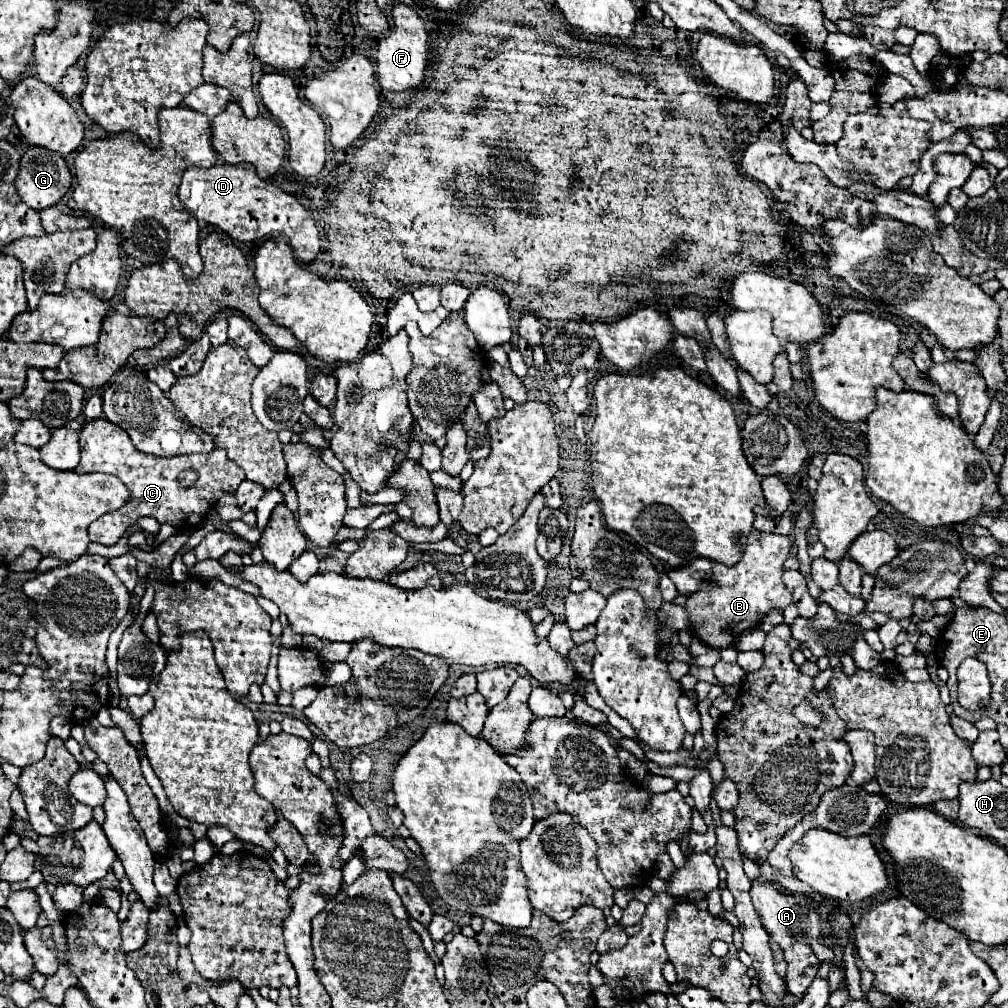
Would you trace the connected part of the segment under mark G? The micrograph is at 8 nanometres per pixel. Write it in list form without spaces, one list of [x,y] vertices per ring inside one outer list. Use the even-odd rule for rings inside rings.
[[[30,148],[14,182],[20,198],[34,210],[56,206],[70,190],[72,174],[62,156],[46,148]]]

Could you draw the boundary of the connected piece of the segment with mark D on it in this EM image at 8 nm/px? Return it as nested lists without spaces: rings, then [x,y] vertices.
[[[216,164],[212,168],[186,168],[180,184],[180,202],[194,218],[218,226],[238,242],[254,242],[266,236],[284,234],[290,240],[296,258],[304,264],[316,260],[320,252],[318,228],[306,208],[294,196],[258,178],[252,164]]]

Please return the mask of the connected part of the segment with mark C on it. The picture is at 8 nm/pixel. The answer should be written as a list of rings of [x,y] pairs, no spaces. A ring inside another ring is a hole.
[[[104,418],[94,420],[82,428],[80,464],[76,470],[82,474],[88,472],[114,474],[122,482],[126,482],[132,492],[130,504],[122,506],[116,512],[108,512],[90,524],[88,528],[90,540],[104,546],[114,546],[124,536],[124,532],[142,516],[152,516],[160,524],[170,524],[176,530],[190,530],[200,524],[200,520],[212,510],[212,506],[220,500],[222,494],[234,494],[238,484],[246,478],[242,468],[228,460],[226,452],[218,448],[212,450],[210,454],[190,454],[174,458],[160,458],[138,452],[130,442],[128,434]],[[186,468],[194,468],[198,472],[198,482],[192,488],[184,490],[178,486],[176,476]]]

